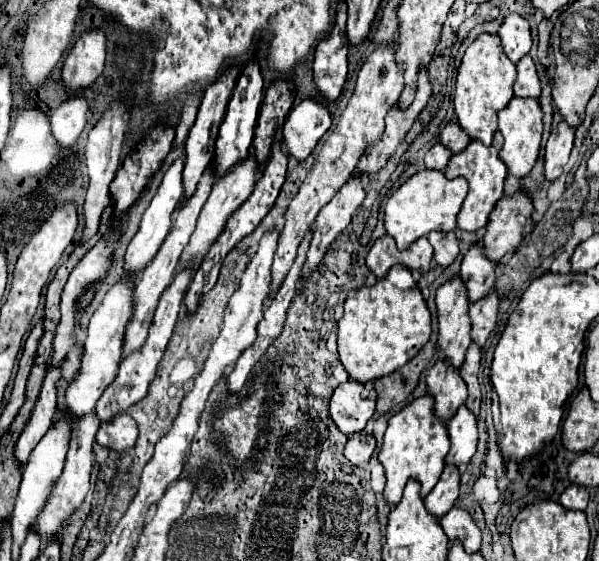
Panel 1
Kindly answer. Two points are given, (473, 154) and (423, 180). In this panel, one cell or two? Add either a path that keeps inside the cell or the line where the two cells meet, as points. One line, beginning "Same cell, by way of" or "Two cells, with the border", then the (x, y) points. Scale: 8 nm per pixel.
Two cells, with the border (445, 172), (448, 179), (452, 180), (460, 176), (465, 177), (469, 183), (468, 194), (457, 216), (457, 228)

